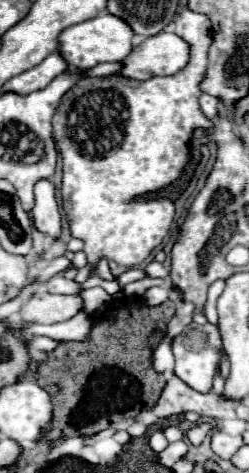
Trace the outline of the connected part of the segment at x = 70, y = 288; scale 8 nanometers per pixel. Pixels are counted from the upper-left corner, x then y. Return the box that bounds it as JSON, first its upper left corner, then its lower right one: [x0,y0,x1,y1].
[47,274,81,294]

